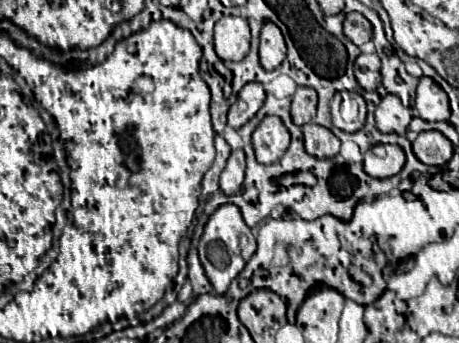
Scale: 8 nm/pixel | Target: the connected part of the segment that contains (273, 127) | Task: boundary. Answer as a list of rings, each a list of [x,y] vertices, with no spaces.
[[[264,117],[252,133],[252,143],[258,163],[276,163],[290,145],[290,133],[280,117]]]

